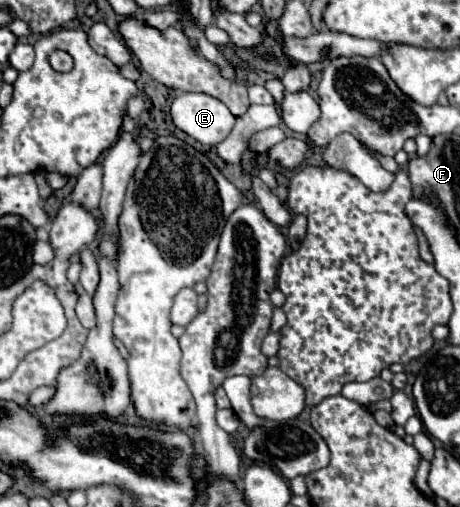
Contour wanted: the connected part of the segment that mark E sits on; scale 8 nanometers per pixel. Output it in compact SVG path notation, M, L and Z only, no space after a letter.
M180 92L172 106L170 116L176 128L204 146L216 146L234 128L236 118L216 98L206 94Z

